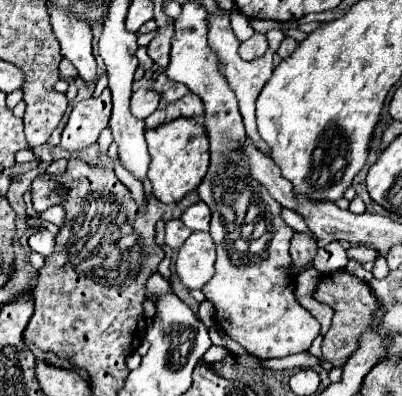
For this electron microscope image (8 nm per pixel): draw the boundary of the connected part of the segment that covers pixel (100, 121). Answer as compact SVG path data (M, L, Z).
M105 88L99 98L81 100L71 110L71 116L61 134L63 150L79 150L97 142L101 130L111 118L111 92Z

